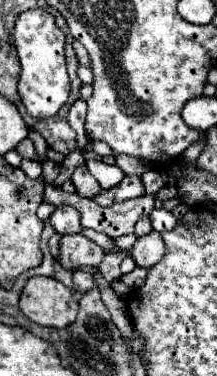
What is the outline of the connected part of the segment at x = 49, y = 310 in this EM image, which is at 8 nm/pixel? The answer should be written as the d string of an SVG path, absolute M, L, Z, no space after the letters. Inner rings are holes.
M33 276L27 280L19 308L33 322L51 328L65 328L77 318L77 304L71 290L55 278Z

